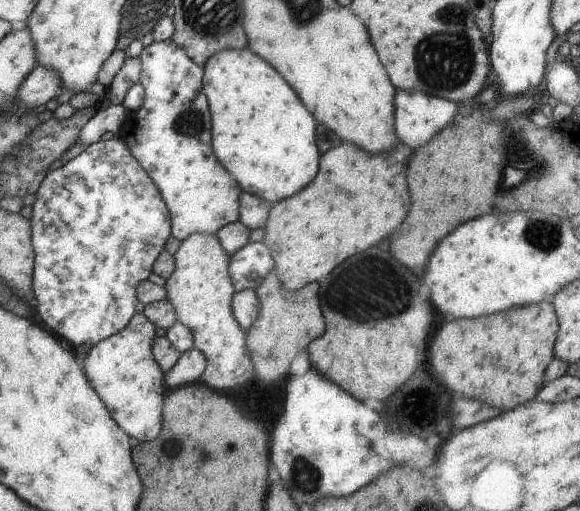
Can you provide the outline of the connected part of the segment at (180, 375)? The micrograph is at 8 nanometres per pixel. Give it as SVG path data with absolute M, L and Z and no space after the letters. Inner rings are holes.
M193 347L191 350L185 351L174 367L171 367L171 370L165 375L164 386L166 389L174 389L198 382L206 366L205 353Z

